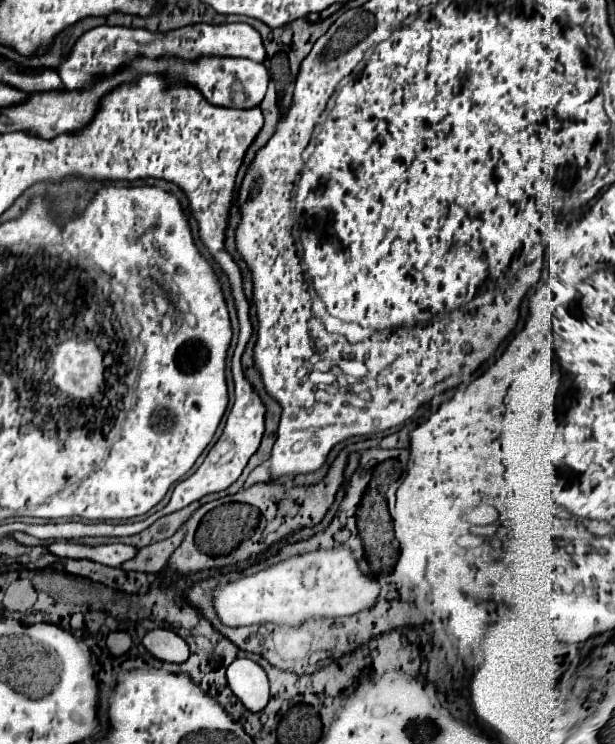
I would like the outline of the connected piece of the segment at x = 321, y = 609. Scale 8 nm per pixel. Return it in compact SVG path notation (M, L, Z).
M342 545L290 557L250 577L212 589L216 615L226 627L244 627L266 621L298 627L310 617L356 615L364 609L372 609L378 595L380 583L360 573L352 551Z

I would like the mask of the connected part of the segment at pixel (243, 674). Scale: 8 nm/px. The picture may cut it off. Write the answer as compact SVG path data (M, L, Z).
M242 657L236 659L232 665L228 665L226 681L232 693L250 713L260 713L266 707L270 699L268 677L264 669L252 659Z

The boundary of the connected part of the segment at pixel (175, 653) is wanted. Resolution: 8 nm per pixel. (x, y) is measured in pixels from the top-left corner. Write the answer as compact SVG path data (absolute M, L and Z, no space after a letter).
M154 629L146 633L142 645L150 655L166 663L184 663L190 655L188 649L184 647L184 639L170 629Z

